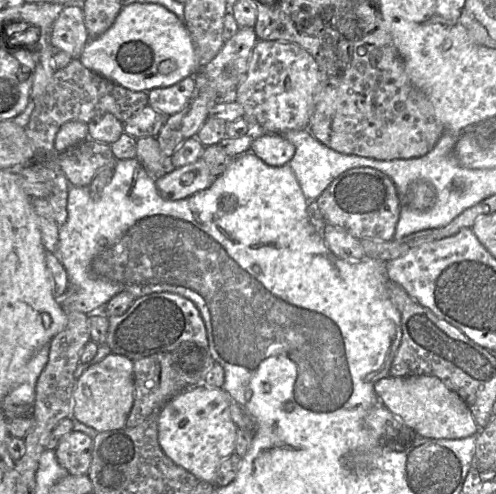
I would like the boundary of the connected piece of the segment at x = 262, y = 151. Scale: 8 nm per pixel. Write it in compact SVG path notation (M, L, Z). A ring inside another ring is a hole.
M264 133L255 134L249 151L269 166L284 166L293 158L295 147L283 135Z

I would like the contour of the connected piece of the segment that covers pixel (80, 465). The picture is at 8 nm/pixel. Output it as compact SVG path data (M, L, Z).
M71 431L54 449L59 464L69 475L87 475L91 464L93 439L79 431Z

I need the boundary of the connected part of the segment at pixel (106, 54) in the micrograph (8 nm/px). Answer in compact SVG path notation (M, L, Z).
M124 1L114 24L100 37L90 39L78 59L86 68L133 91L172 86L199 70L184 22L154 3Z

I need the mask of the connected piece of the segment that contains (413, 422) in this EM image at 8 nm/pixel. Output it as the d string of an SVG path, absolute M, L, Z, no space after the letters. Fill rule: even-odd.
M387 376L375 384L382 404L417 436L430 439L461 439L480 430L467 404L434 376Z

